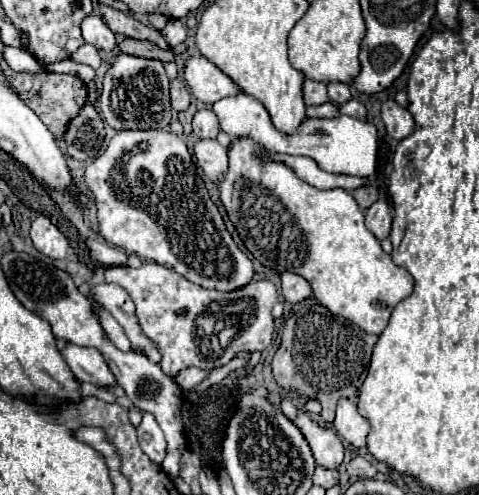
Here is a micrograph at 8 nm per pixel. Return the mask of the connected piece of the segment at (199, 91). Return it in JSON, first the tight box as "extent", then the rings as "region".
{"extent":[185,56,243,104],"region":[[[203,56],[187,60],[185,82],[191,88],[191,94],[205,104],[215,104],[225,96],[243,94],[243,90],[225,72]]]}

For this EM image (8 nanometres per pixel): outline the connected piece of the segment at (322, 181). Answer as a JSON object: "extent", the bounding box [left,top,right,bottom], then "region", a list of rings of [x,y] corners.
{"extent":[269,154,369,190],"region":[[[273,154],[273,156],[269,156],[269,158],[291,166],[301,180],[305,180],[307,184],[311,184],[311,186],[315,186],[315,188],[321,188],[321,190],[329,190],[329,188],[355,190],[355,188],[359,188],[359,186],[363,186],[363,184],[369,182],[369,180],[365,180],[365,178],[355,178],[355,176],[345,176],[345,174],[329,174],[329,172],[323,172],[311,158],[303,158],[303,156]]]}

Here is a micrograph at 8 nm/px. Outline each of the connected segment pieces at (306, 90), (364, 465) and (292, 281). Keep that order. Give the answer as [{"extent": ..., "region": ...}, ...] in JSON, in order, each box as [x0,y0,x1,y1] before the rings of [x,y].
[{"extent":[303,80,329,106],"region":[[[305,80],[305,84],[303,84],[303,98],[305,98],[305,104],[307,106],[309,104],[321,106],[321,104],[329,102],[325,84],[323,82],[315,82],[315,80]]]},{"extent":[347,456,377,478],"region":[[[363,456],[353,458],[347,472],[349,472],[350,477],[375,478],[377,476],[377,468],[369,460],[365,460]]]},{"extent":[281,274,311,304],"region":[[[281,274],[281,292],[285,296],[287,302],[297,304],[303,302],[311,296],[311,286],[305,278],[301,278],[299,274]]]}]

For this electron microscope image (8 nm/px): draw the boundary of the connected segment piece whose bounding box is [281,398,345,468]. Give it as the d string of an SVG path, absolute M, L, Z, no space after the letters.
M289 398L281 400L281 410L303 432L303 436L309 442L309 446L313 450L313 456L315 456L315 460L317 460L319 466L337 468L343 462L345 448L343 448L343 442L337 438L337 434L335 434L333 428L319 426L311 418L309 412L299 410L295 406L295 402L289 400Z

